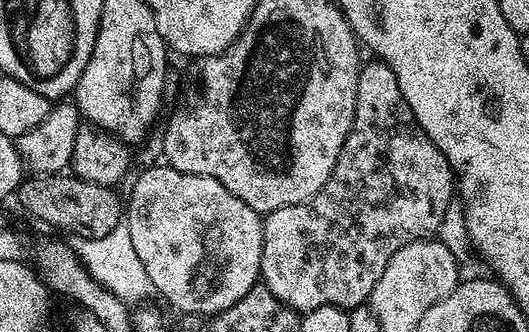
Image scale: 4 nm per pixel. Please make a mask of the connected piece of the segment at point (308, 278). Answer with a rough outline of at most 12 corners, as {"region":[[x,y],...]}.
{"region":[[387,63],[361,64],[330,179],[264,222],[301,315],[369,300],[436,237],[446,155]]}

